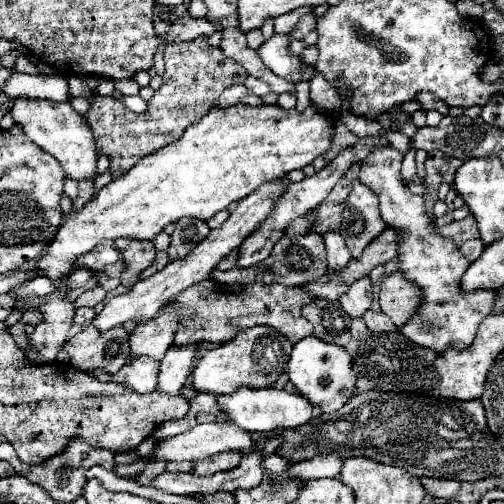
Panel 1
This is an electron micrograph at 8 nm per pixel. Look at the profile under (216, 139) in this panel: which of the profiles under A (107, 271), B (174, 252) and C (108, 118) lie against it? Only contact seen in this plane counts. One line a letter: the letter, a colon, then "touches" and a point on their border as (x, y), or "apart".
A: touches (91, 250)
B: touches (190, 218)
C: touches (165, 145)

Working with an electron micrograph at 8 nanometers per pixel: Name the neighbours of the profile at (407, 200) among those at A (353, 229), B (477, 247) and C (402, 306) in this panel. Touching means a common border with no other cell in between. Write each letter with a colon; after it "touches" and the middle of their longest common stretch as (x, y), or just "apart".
A: touches (377, 199)
B: touches (463, 254)
C: touches (419, 300)

